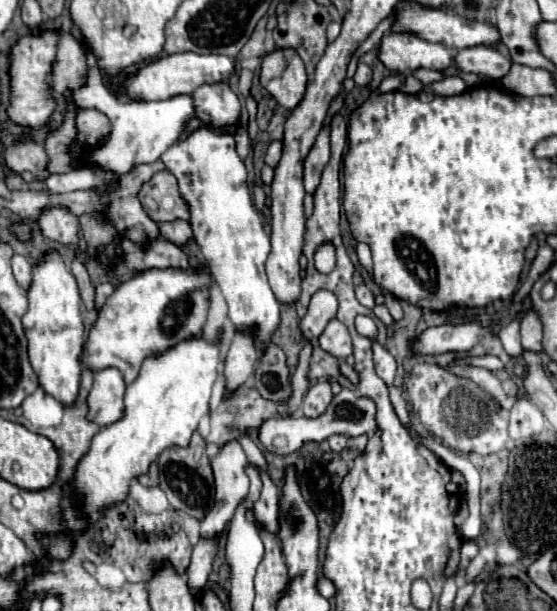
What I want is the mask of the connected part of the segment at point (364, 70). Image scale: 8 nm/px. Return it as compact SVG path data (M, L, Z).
M358 62L358 70L354 74L356 84L368 84L370 78L372 78L372 68L368 64L364 64L364 62Z

